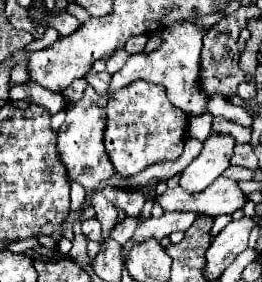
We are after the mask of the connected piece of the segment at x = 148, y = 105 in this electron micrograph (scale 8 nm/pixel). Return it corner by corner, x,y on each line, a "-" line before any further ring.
133,81
119,89
117,97
109,99
103,139
115,171
121,177
131,177
147,165
181,157
181,149
187,141
187,115
167,99
165,87
149,81

